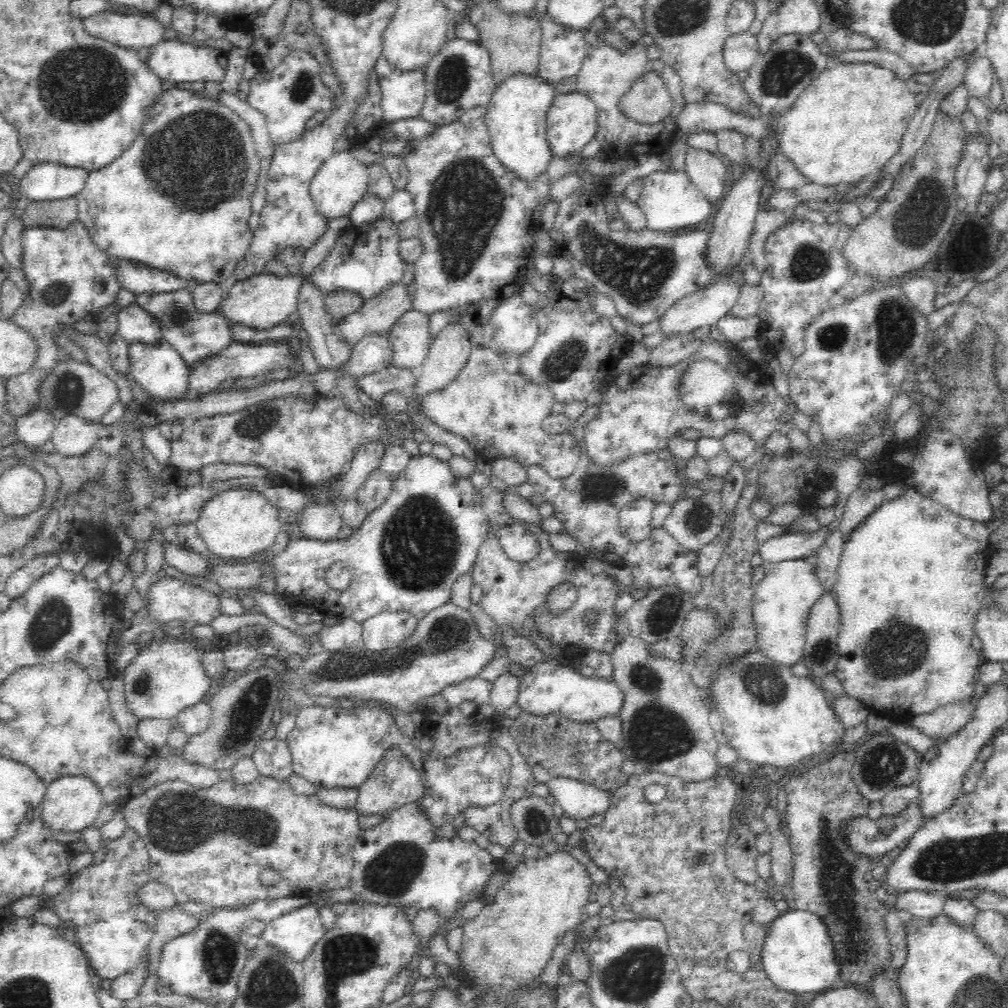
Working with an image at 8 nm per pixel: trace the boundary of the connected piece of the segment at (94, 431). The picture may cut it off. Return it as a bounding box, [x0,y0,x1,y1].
[51,414,100,457]

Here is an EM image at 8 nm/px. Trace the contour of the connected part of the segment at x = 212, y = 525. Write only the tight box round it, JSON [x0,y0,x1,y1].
[195,483,284,562]

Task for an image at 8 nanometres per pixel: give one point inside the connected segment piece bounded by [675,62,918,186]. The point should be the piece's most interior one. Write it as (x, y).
(850, 121)

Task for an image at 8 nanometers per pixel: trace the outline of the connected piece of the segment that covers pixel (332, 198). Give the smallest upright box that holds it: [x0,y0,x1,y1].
[309,150,368,219]

